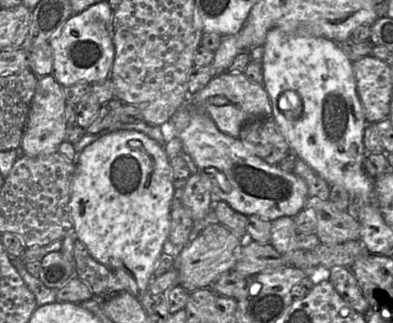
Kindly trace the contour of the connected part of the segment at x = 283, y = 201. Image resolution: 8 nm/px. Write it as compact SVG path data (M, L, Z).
M195 112L187 125L178 131L182 150L188 153L195 165L210 183L212 195L216 200L226 202L235 211L246 216L257 215L273 222L277 218L295 217L305 207L308 187L305 181L294 172L285 172L278 165L271 165L255 155L239 138L232 138L221 132L214 121L203 112Z

